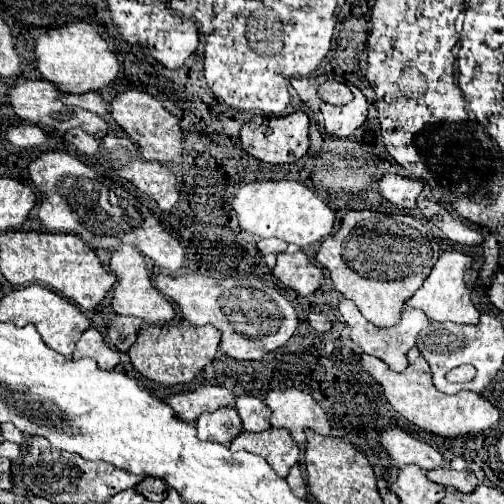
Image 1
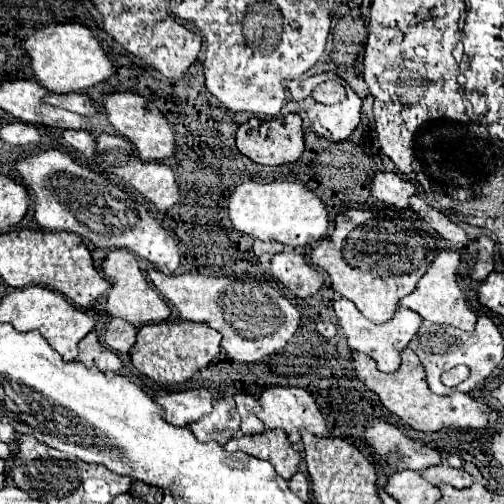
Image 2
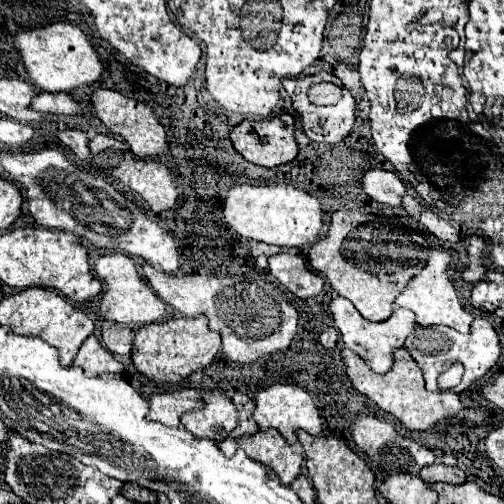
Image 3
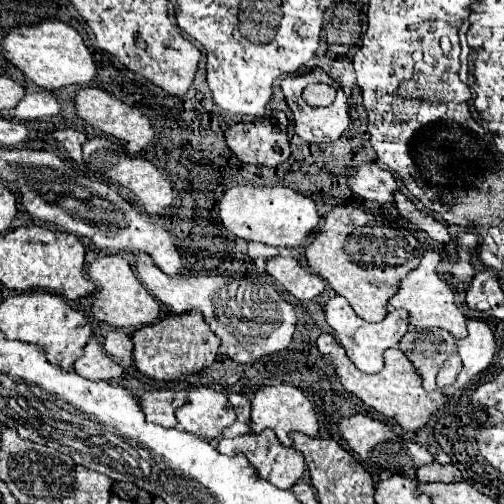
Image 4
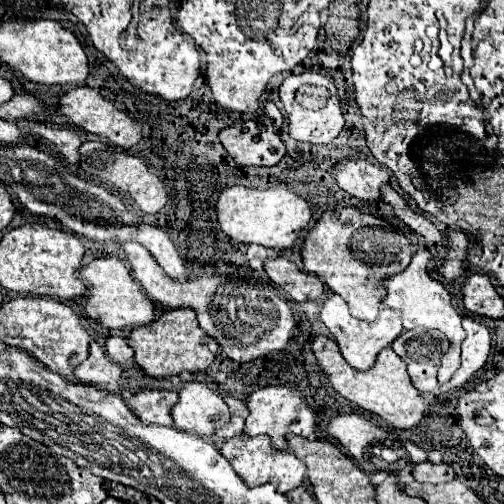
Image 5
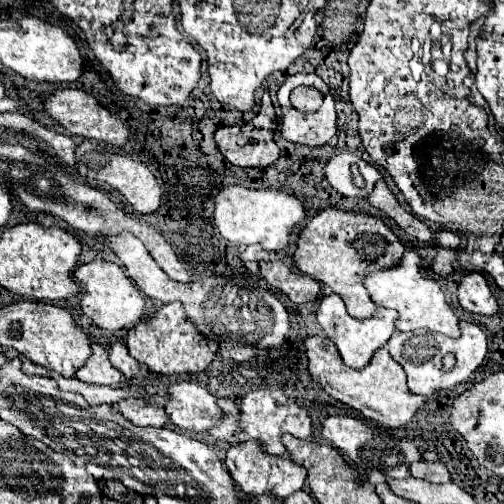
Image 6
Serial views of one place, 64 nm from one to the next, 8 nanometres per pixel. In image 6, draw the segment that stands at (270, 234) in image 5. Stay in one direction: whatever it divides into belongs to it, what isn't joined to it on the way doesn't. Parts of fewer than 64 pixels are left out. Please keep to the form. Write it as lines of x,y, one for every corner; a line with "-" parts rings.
224,186
214,198
214,222
220,234
232,244
260,244
264,250
286,250
296,224
306,218
304,204
282,190
250,190
244,186

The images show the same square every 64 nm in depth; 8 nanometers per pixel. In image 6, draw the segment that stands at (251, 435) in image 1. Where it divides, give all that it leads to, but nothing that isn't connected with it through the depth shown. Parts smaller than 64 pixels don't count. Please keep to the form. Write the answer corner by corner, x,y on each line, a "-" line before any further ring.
256,440
252,442
238,442
232,444
226,450
226,460
224,464
228,466
228,470
232,472
232,478
236,480
236,484
246,492
246,494
264,494
270,492
276,498
284,500
286,496
290,496
292,492
300,490
304,486
306,480
306,470
292,462
288,456
272,456
268,452
262,450
262,444
258,444

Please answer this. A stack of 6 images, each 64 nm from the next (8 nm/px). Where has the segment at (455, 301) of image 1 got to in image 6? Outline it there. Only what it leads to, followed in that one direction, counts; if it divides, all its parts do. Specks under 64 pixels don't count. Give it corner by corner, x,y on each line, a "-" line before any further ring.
414,250
404,252
402,262
400,262
398,268
370,274
364,280
364,286
366,286
368,294
372,296
372,300
378,306
394,308
398,312
398,322
396,322
398,330
408,332
408,330
424,328
424,330
432,330
432,332
442,332
442,334
446,334
450,338
460,338
458,316
448,306
444,290
434,280
430,280
430,278
424,276
422,256
418,256

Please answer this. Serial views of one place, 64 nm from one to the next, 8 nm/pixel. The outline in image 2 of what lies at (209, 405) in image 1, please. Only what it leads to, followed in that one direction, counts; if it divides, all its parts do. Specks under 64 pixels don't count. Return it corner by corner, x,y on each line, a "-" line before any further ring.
194,388
156,398
156,402
166,410
166,420
178,426
188,426
190,422
198,420
198,416
212,412
216,400
218,396
214,396
208,388

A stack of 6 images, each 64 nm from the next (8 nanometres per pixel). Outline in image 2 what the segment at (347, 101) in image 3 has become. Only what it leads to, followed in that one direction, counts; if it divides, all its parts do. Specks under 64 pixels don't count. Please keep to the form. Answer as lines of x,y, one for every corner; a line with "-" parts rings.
294,80
288,82
288,88
290,88
292,98
298,96
300,106
306,110
306,114
310,118
310,128
316,134
330,138
334,142
340,142
340,140
346,140
360,124
362,98
350,86
346,88
348,98
336,106
316,104
316,100
312,100
312,96
310,96
312,94
310,90
304,90
304,92
294,90

